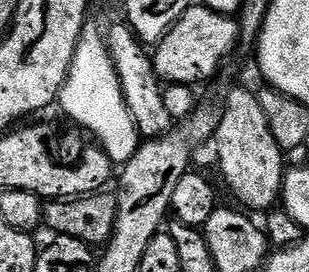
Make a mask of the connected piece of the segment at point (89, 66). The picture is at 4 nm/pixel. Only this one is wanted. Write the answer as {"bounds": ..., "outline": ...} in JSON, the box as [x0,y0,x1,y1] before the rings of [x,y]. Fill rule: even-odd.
{"bounds":[60,23,143,166],"outline":[[[93,23],[86,24],[81,33],[69,74],[61,88],[60,105],[75,124],[86,129],[84,132],[100,145],[102,151],[113,160],[114,166],[126,165],[141,145],[143,138],[131,119],[131,111],[127,111],[115,63],[109,54],[102,30],[97,30]]]}

